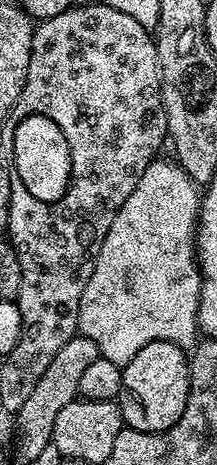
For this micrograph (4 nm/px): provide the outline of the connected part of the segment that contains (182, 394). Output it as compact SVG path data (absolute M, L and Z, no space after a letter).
M171 342L148 344L140 348L136 356L132 356L128 365L122 367L122 421L129 429L145 434L158 434L161 430L172 428L188 404L189 391L190 364L187 351Z

